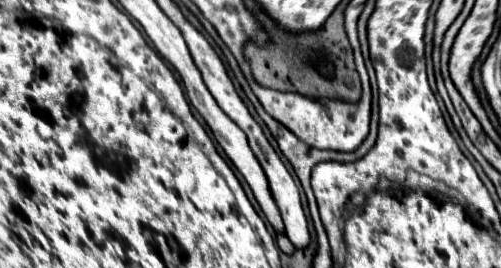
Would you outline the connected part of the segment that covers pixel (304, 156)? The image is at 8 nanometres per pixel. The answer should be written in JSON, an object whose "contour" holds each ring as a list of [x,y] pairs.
{"contour":[[[251,101],[259,113],[259,117],[265,121],[265,125],[269,127],[269,131],[273,133],[273,137],[277,139],[279,143],[279,149],[281,153],[289,159],[289,163],[293,165],[303,189],[305,189],[305,195],[309,195],[311,199],[311,205],[313,205],[313,197],[311,197],[311,185],[309,185],[309,175],[311,175],[311,169],[313,165],[321,163],[321,161],[357,161],[361,159],[373,145],[375,145],[375,139],[377,139],[377,125],[373,121],[371,125],[371,131],[367,135],[367,139],[359,145],[359,149],[351,151],[351,153],[339,153],[339,151],[323,151],[323,149],[315,149],[315,147],[309,147],[307,143],[299,141],[299,137],[295,137],[289,129],[285,129],[279,121],[275,121],[263,107],[259,101]]]}

